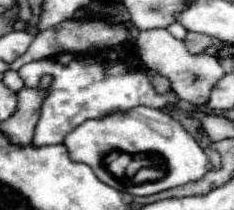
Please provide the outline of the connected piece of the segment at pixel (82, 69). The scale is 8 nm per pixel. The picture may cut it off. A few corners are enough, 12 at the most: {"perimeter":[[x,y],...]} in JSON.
{"perimeter":[[131,44],[25,64],[29,88],[53,82],[35,146],[81,122],[141,104],[163,108]]}

